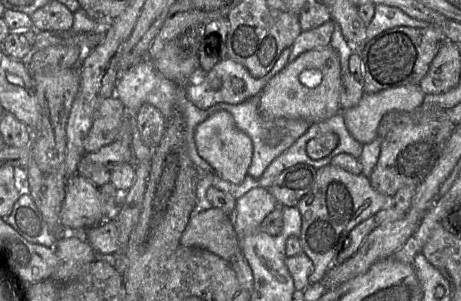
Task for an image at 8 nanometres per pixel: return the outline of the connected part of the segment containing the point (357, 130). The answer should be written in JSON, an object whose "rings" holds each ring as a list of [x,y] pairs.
{"rings":[[[401,85],[380,90],[373,94],[364,93],[359,103],[343,112],[347,130],[361,144],[366,144],[378,137],[378,127],[383,116],[392,111],[414,111],[423,104],[425,94],[418,85]]]}

